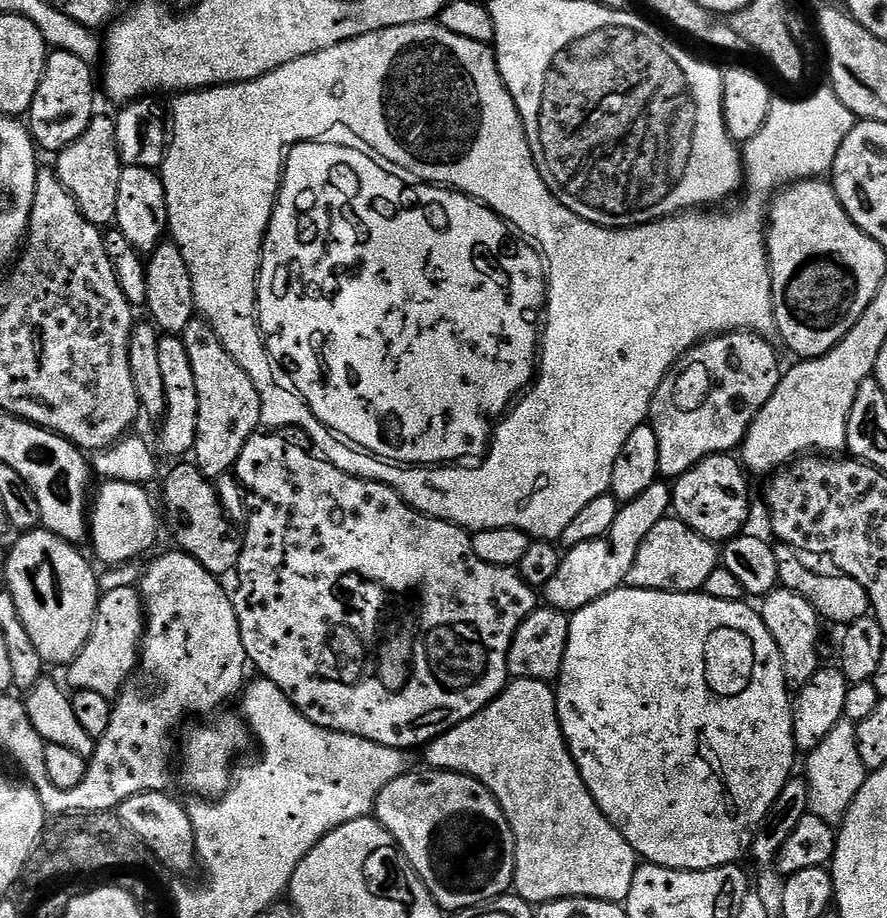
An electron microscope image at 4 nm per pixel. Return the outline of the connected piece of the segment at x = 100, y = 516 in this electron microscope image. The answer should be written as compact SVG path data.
M109 480L101 485L97 492L95 489L94 499L90 504L90 545L92 544L97 558L104 563L104 566L131 565L143 552L150 551L152 543L156 540L156 508L141 485L117 480Z

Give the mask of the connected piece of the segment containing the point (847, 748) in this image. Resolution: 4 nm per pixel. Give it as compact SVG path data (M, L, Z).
M840 720L822 743L807 755L806 760L804 778L808 782L809 813L822 818L827 824L839 825L868 777L858 753L856 724Z

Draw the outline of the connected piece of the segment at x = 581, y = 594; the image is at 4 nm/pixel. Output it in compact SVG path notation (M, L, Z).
M657 482L650 486L650 490L642 490L638 498L627 501L621 507L618 518L614 518L614 526L606 536L582 542L582 546L567 549L560 557L558 574L550 578L550 582L542 589L544 596L551 607L559 612L569 614L590 606L598 598L610 594L627 581L630 566L634 566L634 558L638 558L638 546L669 515L672 507L672 490L667 483Z

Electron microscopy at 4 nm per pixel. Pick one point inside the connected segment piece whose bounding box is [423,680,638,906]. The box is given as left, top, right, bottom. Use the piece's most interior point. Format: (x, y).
(566, 848)

